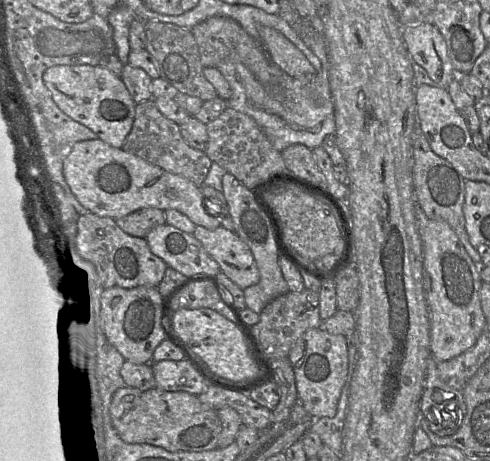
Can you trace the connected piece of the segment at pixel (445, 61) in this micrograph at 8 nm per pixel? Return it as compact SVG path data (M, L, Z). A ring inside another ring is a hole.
M428 23L402 27L403 41L413 61L426 70L437 86L448 89L454 78L454 68L438 28Z

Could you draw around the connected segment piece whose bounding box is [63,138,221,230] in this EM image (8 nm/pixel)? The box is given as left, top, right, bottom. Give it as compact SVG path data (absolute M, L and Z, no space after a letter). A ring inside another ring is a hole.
M99 138L74 144L64 160L63 175L80 204L100 217L119 219L142 208L175 209L196 226L208 230L221 226L216 216L206 212L201 189L191 180L167 172L122 148L114 148Z

